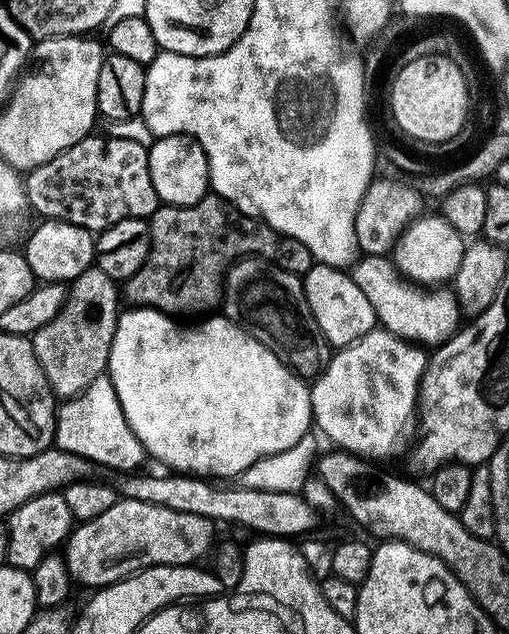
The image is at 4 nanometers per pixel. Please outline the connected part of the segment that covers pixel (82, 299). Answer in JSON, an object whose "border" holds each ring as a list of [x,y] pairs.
{"border":[[[98,266],[87,267],[78,278],[71,280],[60,312],[36,334],[31,336],[32,348],[60,397],[77,396],[95,379],[108,370],[108,358],[116,332],[116,320],[122,314],[117,280]]]}

